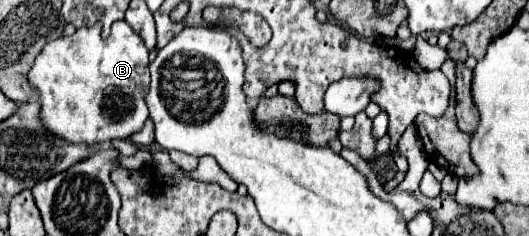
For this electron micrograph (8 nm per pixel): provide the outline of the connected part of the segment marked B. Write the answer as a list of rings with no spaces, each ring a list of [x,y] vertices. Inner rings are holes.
[[[125,20],[113,22],[111,34],[107,38],[101,36],[101,28],[101,24],[79,28],[73,36],[61,36],[45,44],[27,74],[29,84],[39,92],[39,120],[53,136],[71,144],[101,144],[121,138],[125,140],[139,132],[149,116],[145,104],[145,94],[149,92],[149,52],[141,36],[137,36],[137,32],[133,32]]]

